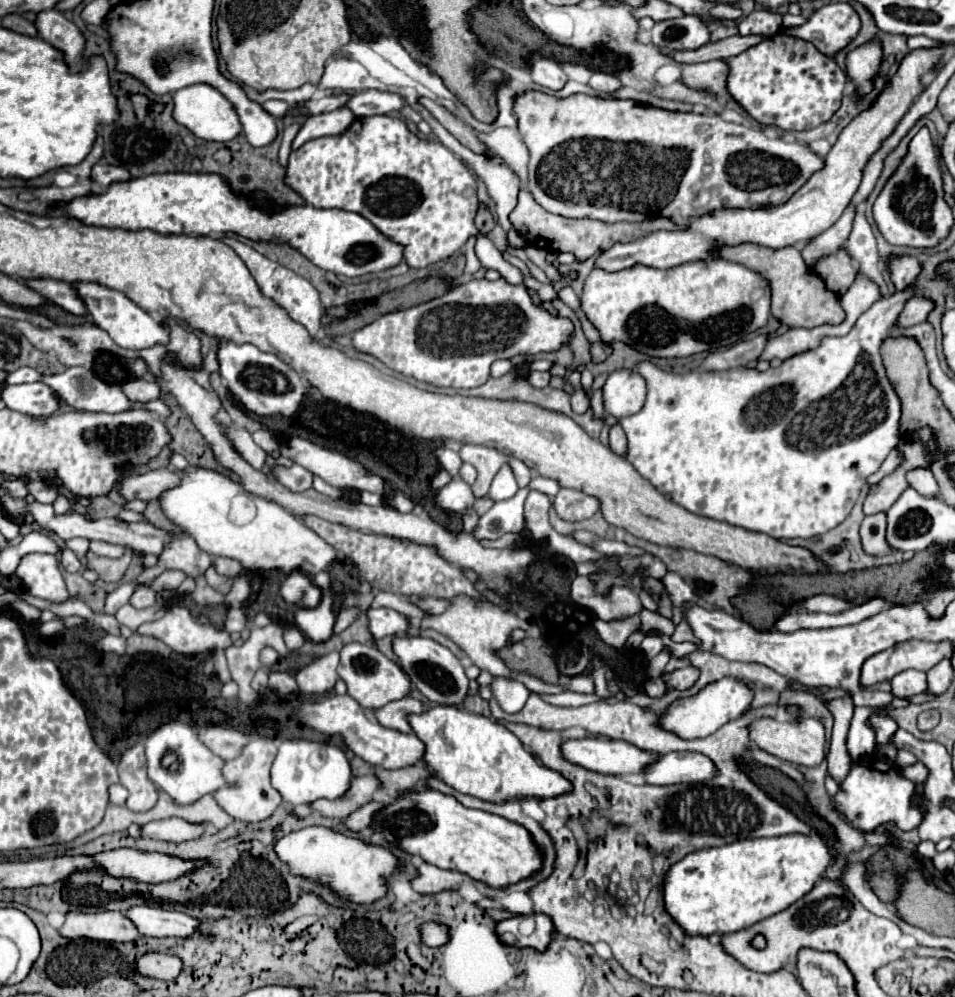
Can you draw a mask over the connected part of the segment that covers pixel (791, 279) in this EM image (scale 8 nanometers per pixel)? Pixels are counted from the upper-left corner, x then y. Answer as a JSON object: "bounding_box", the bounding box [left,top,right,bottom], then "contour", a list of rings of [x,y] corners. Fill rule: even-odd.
{"bounding_box":[716,244,844,328],"contour":[[[738,244],[724,246],[716,252],[718,258],[742,264],[754,272],[760,272],[772,288],[772,316],[776,316],[782,324],[790,328],[814,328],[822,324],[840,324],[844,320],[844,310],[840,306],[840,298],[826,288],[822,278],[810,270],[802,256],[800,246],[786,246],[782,250],[764,248],[758,244]]]}

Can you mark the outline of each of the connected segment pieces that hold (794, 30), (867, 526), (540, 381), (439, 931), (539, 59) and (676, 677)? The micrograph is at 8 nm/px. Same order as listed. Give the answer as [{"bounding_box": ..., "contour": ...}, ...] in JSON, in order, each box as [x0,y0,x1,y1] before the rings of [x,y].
[{"bounding_box":[782,2,858,56],"contour":[[[832,2],[812,12],[804,24],[782,28],[782,34],[812,42],[822,54],[834,56],[858,34],[858,14],[848,2]]]},{"bounding_box":[860,512,896,556],"contour":[[[880,512],[880,514],[864,518],[862,528],[860,528],[860,536],[862,536],[862,546],[868,554],[882,556],[882,554],[894,554],[896,552],[886,544],[884,532],[886,532],[886,514]]]},{"bounding_box":[528,372,550,388],"contour":[[[530,372],[528,374],[528,382],[536,388],[546,388],[550,380],[550,372]]]},{"bounding_box":[418,922,450,948],"contour":[[[424,922],[418,926],[422,944],[430,948],[440,948],[450,940],[450,928],[442,922]]]},{"bounding_box":[528,56,568,92],"contour":[[[532,56],[528,72],[532,74],[536,84],[550,88],[552,92],[562,90],[564,84],[568,82],[568,76],[564,74],[564,70],[554,60],[548,60],[544,56]]]},{"bounding_box":[660,666,700,690],"contour":[[[686,666],[686,668],[678,668],[674,672],[664,672],[660,678],[664,680],[666,688],[674,688],[674,690],[686,690],[692,688],[694,682],[698,680],[700,670],[694,666]]]}]

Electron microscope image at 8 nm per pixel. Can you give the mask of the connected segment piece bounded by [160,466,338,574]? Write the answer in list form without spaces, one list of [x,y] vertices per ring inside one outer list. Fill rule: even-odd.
[[[186,466],[180,470],[180,484],[160,494],[160,508],[166,518],[190,534],[208,556],[232,558],[250,570],[278,568],[288,574],[298,568],[306,574],[318,574],[338,560],[336,550],[306,528],[294,514],[266,498],[246,492],[242,484],[210,468]]]

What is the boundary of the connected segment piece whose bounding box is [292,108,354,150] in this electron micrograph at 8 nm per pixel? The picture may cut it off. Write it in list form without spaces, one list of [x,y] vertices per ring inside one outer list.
[[[338,108],[334,112],[310,116],[310,118],[306,118],[302,130],[298,132],[292,148],[298,150],[300,146],[304,146],[306,142],[310,142],[314,138],[338,136],[352,124],[352,120],[354,120],[354,116],[352,116],[352,112],[348,108]]]

